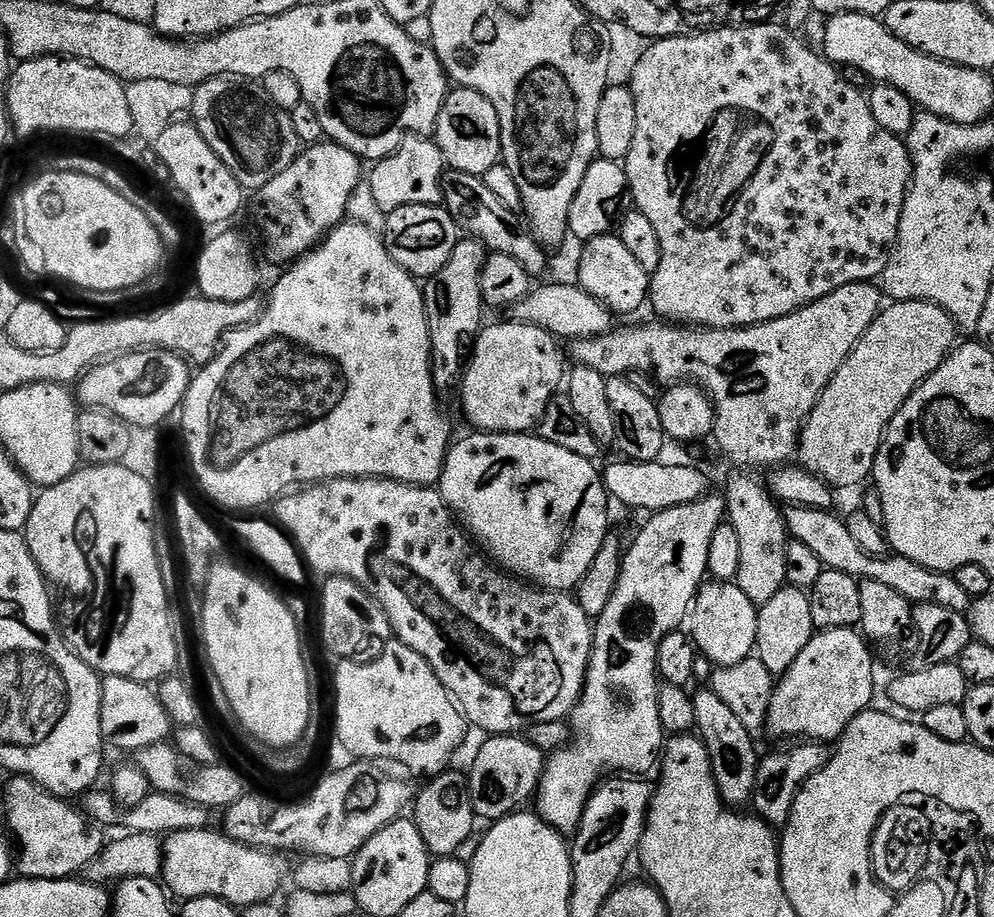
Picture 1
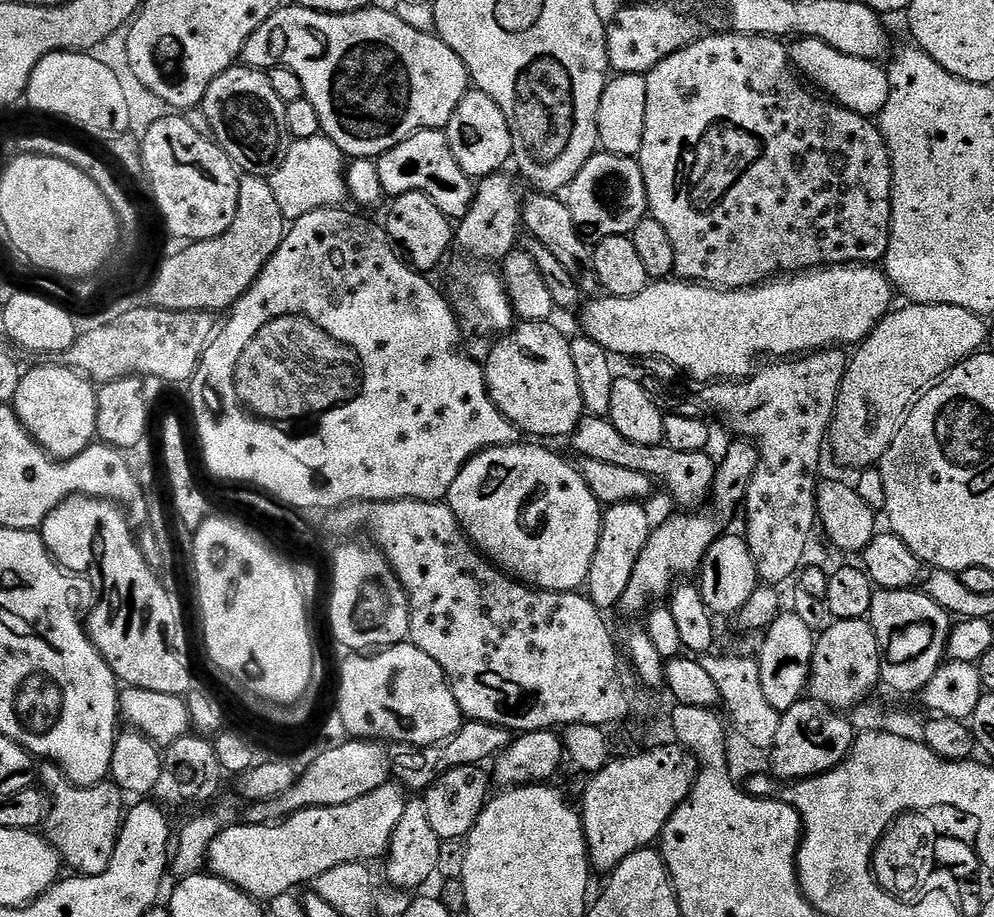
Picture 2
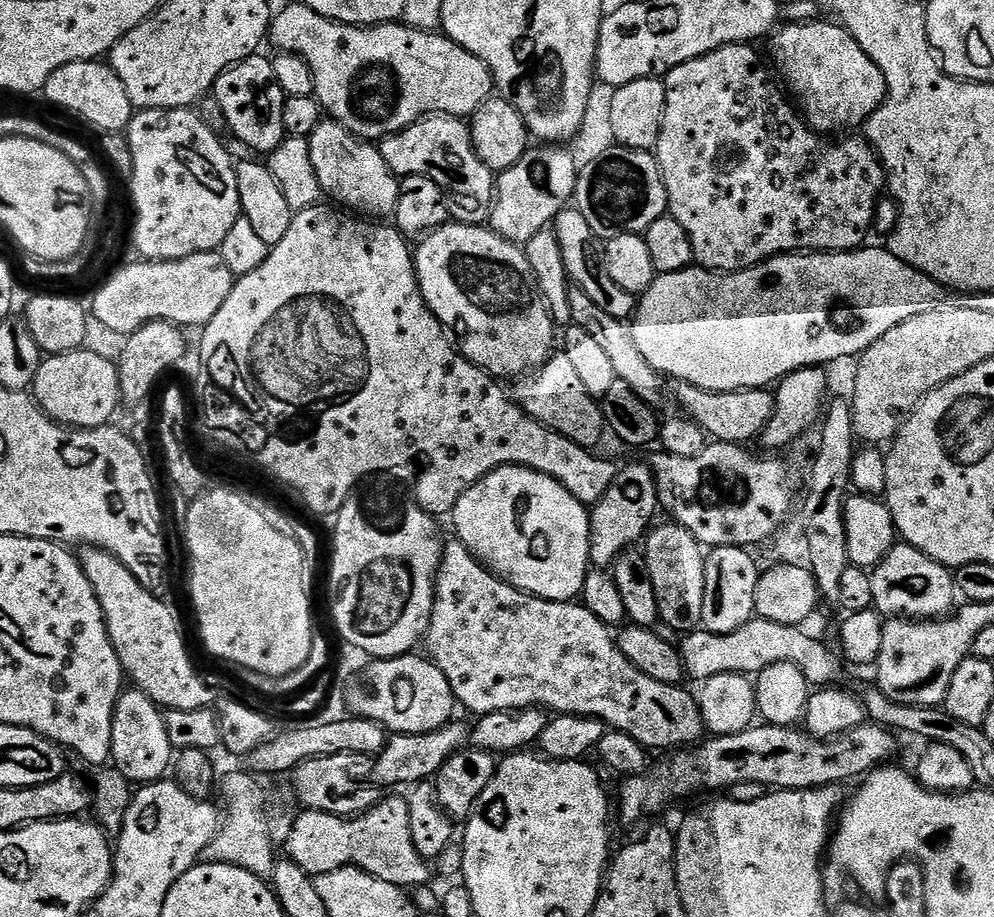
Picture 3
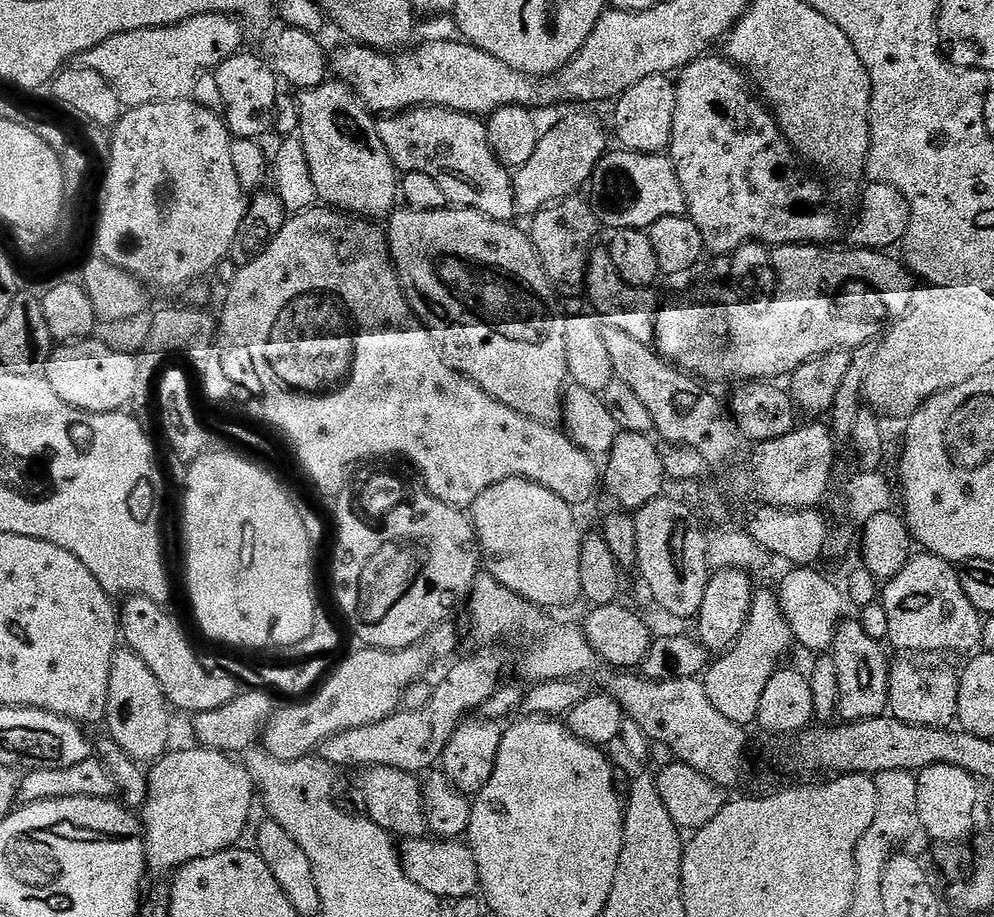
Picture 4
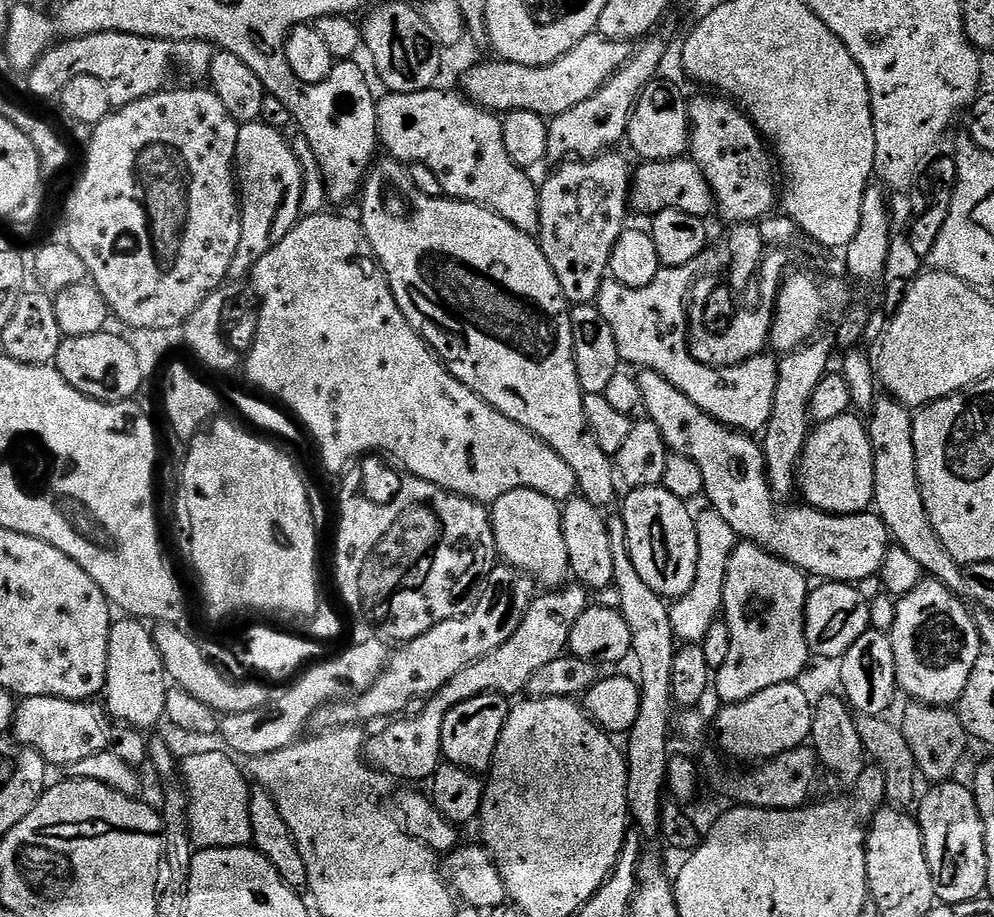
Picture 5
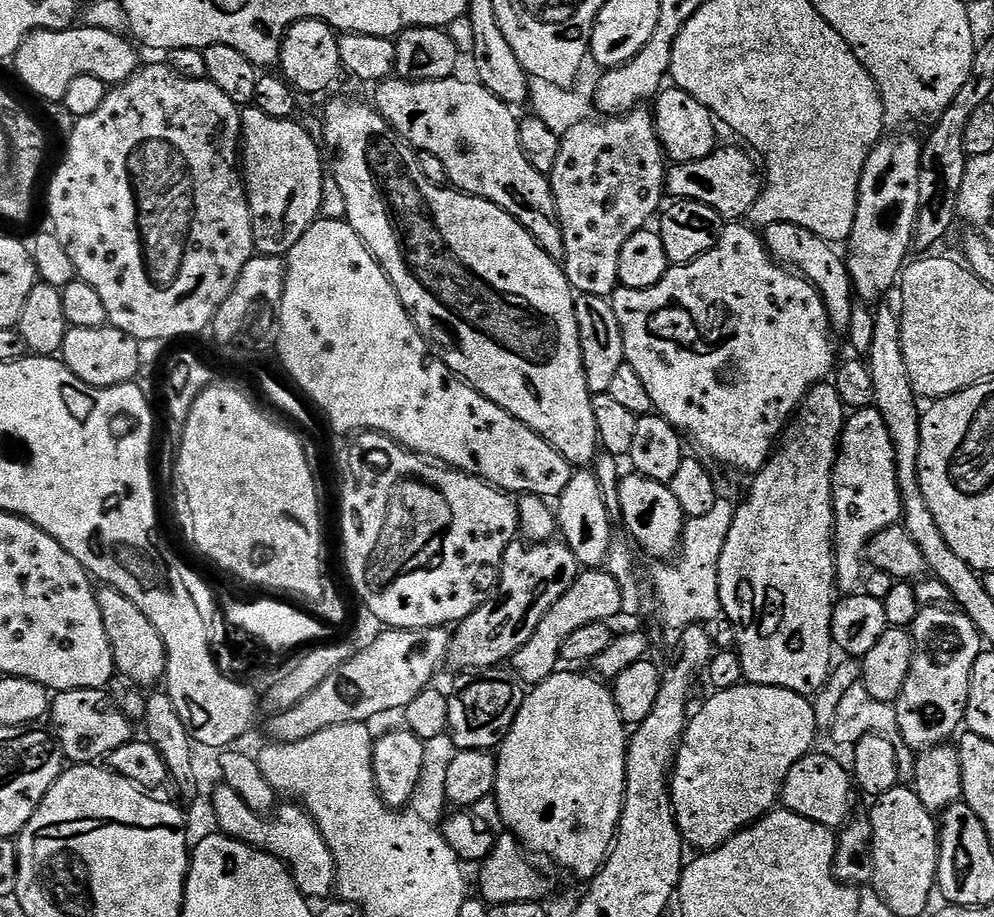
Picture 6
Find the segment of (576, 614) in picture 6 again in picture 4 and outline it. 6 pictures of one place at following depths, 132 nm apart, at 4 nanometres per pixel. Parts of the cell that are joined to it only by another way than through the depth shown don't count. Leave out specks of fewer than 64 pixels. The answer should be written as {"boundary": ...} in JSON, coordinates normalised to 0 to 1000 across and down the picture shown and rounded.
{"boundary":[[[487,704],[484,711],[463,720],[447,737],[447,743],[440,750],[434,751],[431,764],[426,772],[411,772],[399,774],[394,780],[384,783],[384,787],[376,787],[372,792],[360,792],[360,796],[348,796],[344,800],[336,800],[334,805],[322,812],[320,823],[323,829],[329,829],[335,838],[345,840],[365,840],[376,835],[392,835],[396,840],[408,840],[415,844],[427,844],[438,839],[447,828],[449,809],[463,791],[463,786],[472,779],[478,778],[493,761],[493,757],[500,755],[507,737],[507,715],[503,711],[494,711],[494,706]]]}

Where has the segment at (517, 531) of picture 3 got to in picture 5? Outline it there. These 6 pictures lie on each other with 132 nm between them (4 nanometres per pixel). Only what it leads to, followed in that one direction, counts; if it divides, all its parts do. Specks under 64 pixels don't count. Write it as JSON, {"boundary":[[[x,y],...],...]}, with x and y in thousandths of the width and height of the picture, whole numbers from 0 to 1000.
{"boundary":[[[532,532],[513,534],[493,551],[499,600],[506,614],[558,643],[572,631],[571,601],[565,578],[564,551]]]}

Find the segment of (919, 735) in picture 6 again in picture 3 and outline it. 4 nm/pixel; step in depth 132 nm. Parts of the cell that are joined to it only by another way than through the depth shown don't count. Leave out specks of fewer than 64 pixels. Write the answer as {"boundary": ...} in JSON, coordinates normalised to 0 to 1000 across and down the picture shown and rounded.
{"boundary":[[[902,591],[883,618],[876,621],[875,627],[875,643],[879,643],[877,656],[880,666],[889,674],[949,674],[959,666],[958,658],[964,654],[959,625],[940,609],[928,604],[928,600],[908,591]]]}

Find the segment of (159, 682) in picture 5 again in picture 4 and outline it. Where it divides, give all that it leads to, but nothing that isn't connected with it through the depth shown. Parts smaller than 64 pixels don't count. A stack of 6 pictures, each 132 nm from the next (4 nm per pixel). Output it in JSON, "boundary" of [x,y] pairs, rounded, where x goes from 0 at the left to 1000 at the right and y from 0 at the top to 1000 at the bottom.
{"boundary":[[[132,709],[118,710],[111,726],[111,752],[107,791],[113,797],[113,811],[123,814],[131,827],[142,831],[156,831],[170,819],[169,776],[171,769],[165,760],[159,739],[155,739],[151,726]]]}

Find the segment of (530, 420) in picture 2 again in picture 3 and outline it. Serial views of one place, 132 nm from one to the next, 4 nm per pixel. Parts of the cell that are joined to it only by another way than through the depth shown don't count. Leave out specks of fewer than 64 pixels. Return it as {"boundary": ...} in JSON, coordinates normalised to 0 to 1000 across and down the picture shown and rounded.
{"boundary":[[[560,383],[551,389],[543,402],[524,413],[517,426],[517,435],[527,450],[545,465],[573,478],[581,486],[593,491],[603,490],[604,479],[610,475],[608,446],[605,437],[599,436],[585,417],[578,400],[569,390],[567,383]]]}

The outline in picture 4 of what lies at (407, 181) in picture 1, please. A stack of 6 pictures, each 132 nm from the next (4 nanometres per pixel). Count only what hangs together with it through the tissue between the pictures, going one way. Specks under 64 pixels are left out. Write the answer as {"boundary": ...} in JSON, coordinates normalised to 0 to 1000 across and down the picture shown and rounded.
{"boundary":[[[424,116],[379,130],[378,141],[396,182],[403,189],[420,188],[437,194],[437,198],[445,203],[452,224],[476,227],[494,240],[520,239],[516,189],[497,168],[491,154],[491,136],[486,130],[452,118]]]}

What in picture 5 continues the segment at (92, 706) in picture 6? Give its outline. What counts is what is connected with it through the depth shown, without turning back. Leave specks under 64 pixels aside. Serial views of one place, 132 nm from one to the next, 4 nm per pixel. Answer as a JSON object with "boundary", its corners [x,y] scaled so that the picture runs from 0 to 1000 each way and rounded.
{"boundary":[[[26,759],[19,764],[16,785],[10,798],[17,811],[24,811],[44,823],[49,834],[71,835],[110,815],[109,794],[93,773],[94,769],[78,763],[63,763],[53,759]]]}

